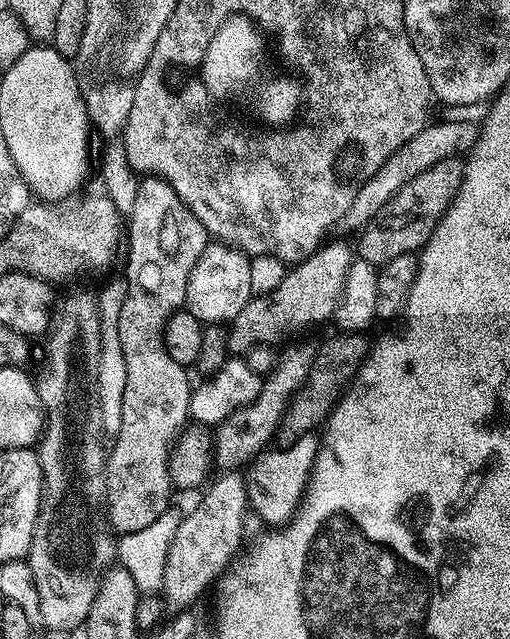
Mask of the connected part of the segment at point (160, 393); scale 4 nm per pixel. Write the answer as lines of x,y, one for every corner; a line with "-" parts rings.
156,176
146,177
138,185
134,208
128,214
127,222
129,259
125,262
123,275
126,299
119,313
119,341
127,368
127,384
123,391
122,423
105,460
105,504
109,524
118,535
152,528
159,516
170,509
169,497
175,494
169,475
169,453
187,425
191,381
185,375
188,374
186,367
175,364
175,360
167,356
165,329
173,315
184,307
191,272
211,241
203,224
182,205
170,186

